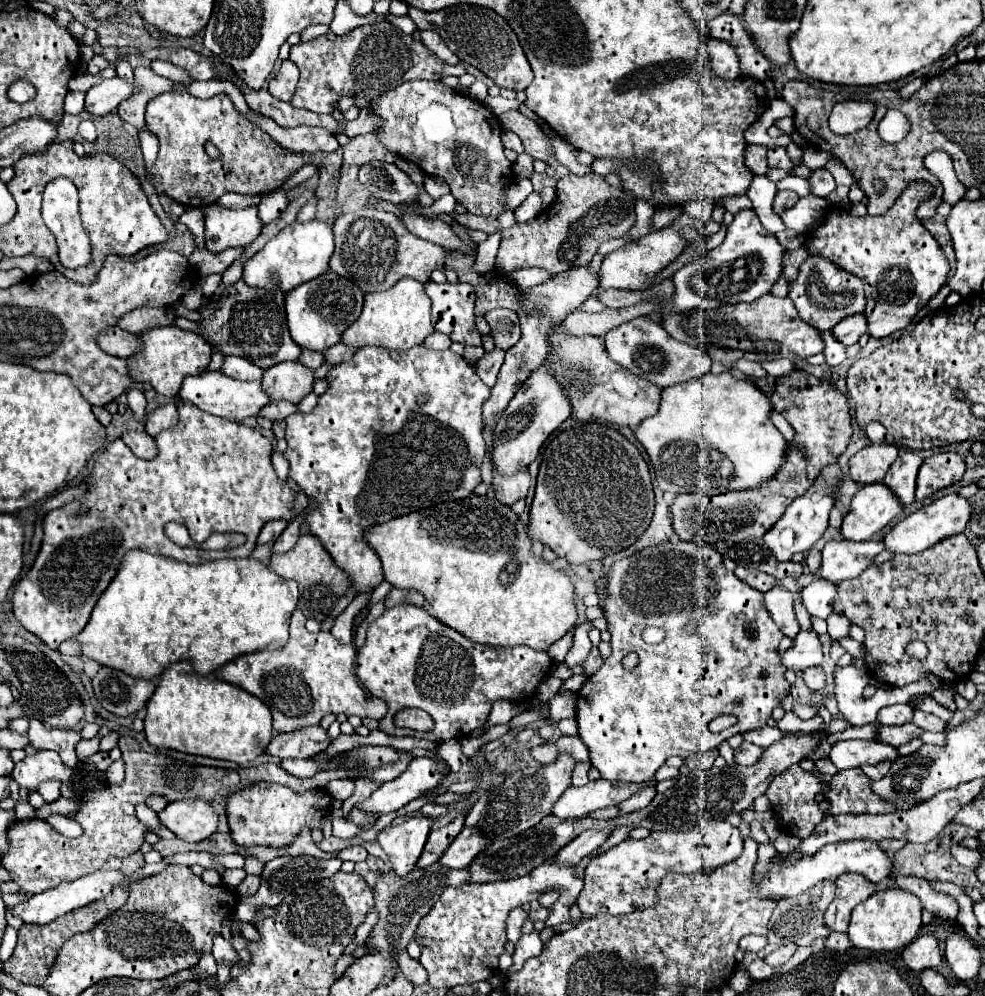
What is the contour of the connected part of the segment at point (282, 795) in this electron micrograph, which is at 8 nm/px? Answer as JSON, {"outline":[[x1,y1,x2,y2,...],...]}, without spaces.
{"outline":[[258,782,236,790,226,798,226,816,232,840,238,846,268,846,268,848,286,848,294,842,302,828,320,828,322,820,332,808,332,796,328,790,310,790,310,792,292,792,286,786,272,782]]}

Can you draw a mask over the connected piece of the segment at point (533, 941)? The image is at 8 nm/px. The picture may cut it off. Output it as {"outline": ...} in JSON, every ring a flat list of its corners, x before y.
{"outline":[[530,932,530,934,522,936,515,944,514,956,512,956,514,964,504,974,507,976,510,972,518,972,528,958,540,956,540,952,542,952,542,942,540,942,538,932]]}

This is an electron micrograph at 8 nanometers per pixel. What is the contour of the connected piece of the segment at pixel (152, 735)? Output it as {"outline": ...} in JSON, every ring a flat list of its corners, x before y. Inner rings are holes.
{"outline":[[176,662,170,664,170,668,164,670,156,692,146,704,146,716,144,716,144,734,146,740,154,748,166,748,166,750,178,750,184,754,196,754,196,756,208,756,208,758,220,758,230,760,236,764,248,764,256,760,260,754,266,752,270,740,272,740,272,716,270,710,264,706,262,700,252,696,250,692,228,684,224,680,218,680,216,676,200,676,192,670,188,662]]}

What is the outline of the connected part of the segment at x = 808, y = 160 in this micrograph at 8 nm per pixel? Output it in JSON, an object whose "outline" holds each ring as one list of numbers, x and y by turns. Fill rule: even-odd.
{"outline":[[806,148,806,150,804,150,804,156,802,156,802,164,806,164,806,166,812,168,812,170,822,168,828,160,830,160,830,152,814,150,814,148]]}

